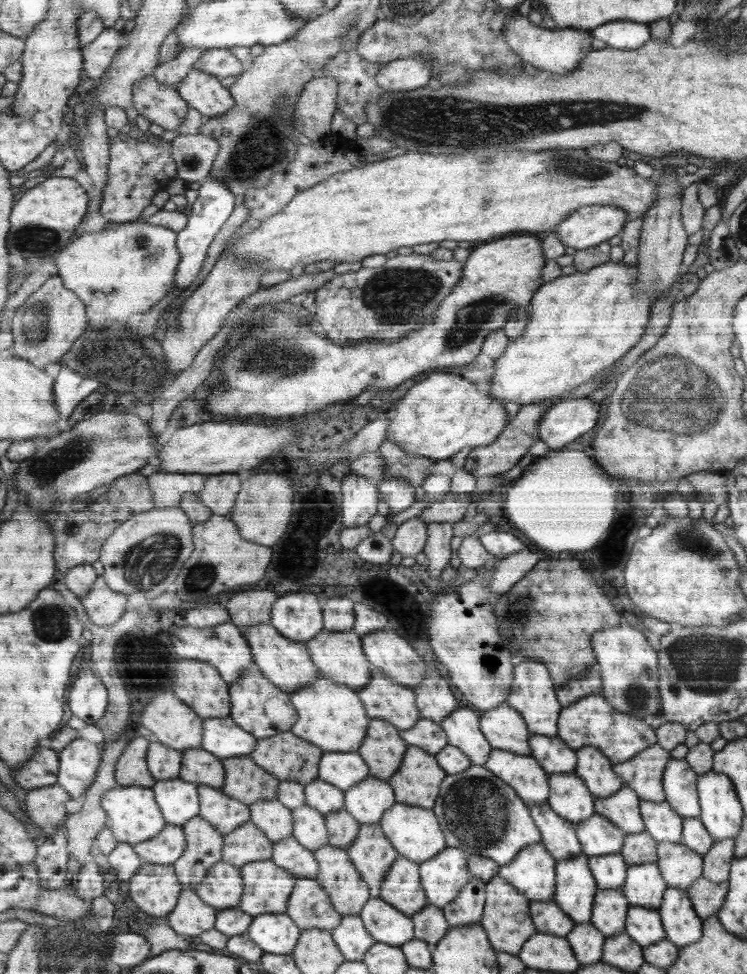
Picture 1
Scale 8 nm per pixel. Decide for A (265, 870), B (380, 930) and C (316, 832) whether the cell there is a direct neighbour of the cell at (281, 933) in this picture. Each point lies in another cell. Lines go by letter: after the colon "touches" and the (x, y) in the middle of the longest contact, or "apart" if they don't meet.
A: touches (268, 912)
B: apart
C: apart

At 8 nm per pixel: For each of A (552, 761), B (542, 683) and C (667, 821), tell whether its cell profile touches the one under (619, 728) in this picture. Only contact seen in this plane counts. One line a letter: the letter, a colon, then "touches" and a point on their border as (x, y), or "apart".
A: touches (565, 743)
B: touches (558, 721)
C: apart

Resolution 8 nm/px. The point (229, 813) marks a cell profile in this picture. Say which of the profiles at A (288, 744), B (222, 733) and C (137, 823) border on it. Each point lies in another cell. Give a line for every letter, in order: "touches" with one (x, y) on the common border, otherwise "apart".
A: apart
B: apart
C: apart

